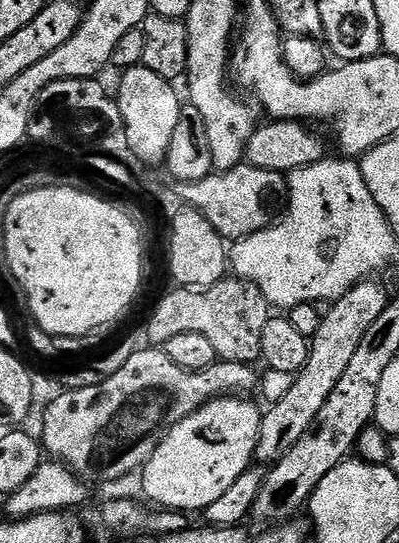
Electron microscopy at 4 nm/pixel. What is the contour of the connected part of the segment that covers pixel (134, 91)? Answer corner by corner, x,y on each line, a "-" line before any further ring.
144,65
126,68
120,76
122,78
118,92
115,92
115,99
120,106
121,118
128,127
131,144
143,160
157,162
161,156
166,156
171,137
175,134
183,107
182,99
179,100
172,81
159,77
159,74

